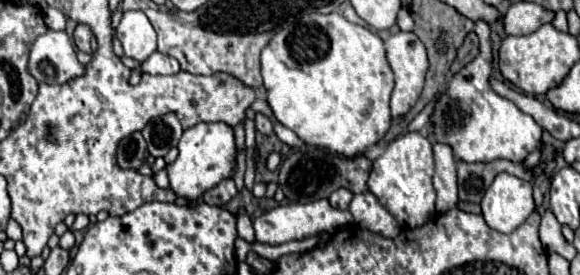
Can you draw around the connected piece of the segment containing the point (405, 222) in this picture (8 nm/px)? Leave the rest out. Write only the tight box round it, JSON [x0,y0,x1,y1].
[368,131,436,227]

